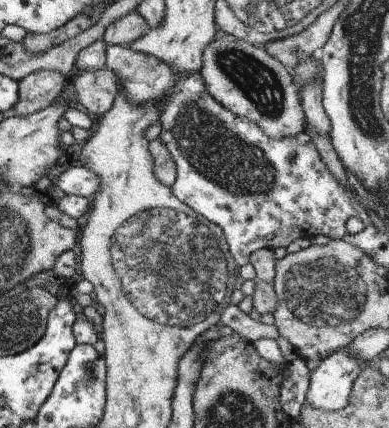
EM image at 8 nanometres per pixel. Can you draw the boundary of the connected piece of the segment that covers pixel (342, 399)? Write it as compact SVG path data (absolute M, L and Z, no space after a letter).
M345 348L330 353L310 373L305 402L315 410L332 412L343 409L348 404L353 380L369 364L372 363L352 358Z

